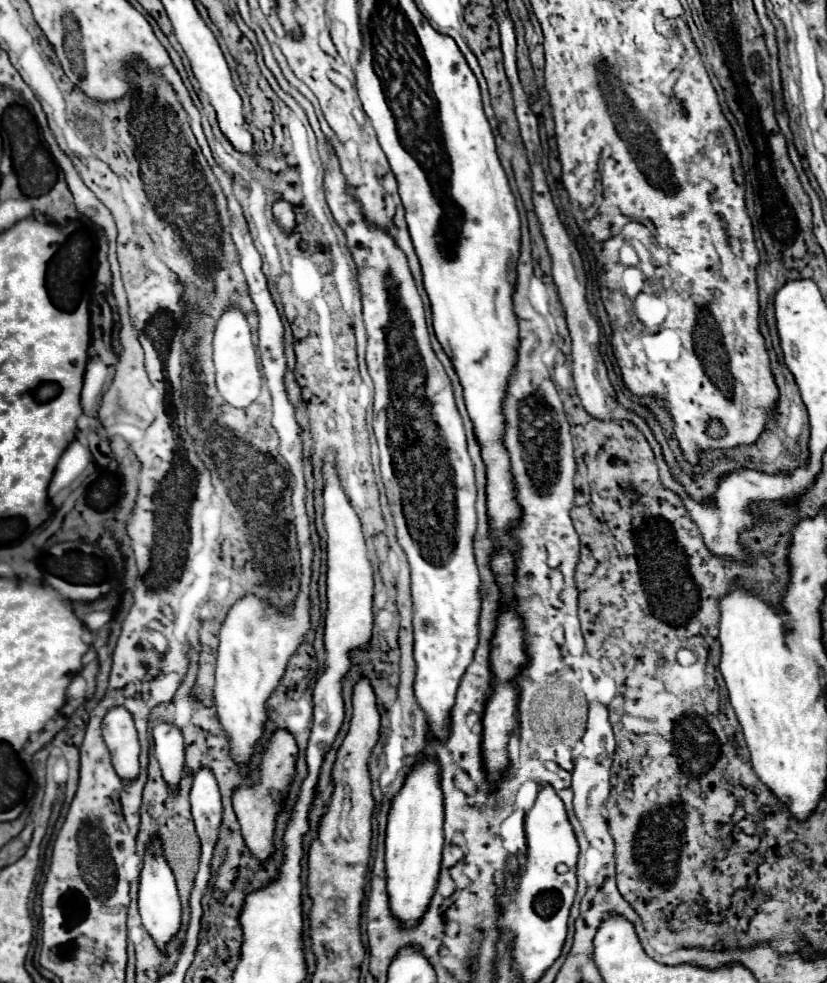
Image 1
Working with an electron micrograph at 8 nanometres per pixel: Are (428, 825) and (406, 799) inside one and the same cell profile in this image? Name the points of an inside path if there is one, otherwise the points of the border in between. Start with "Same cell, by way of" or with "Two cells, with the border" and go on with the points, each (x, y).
Same cell, by way of (421, 810)

